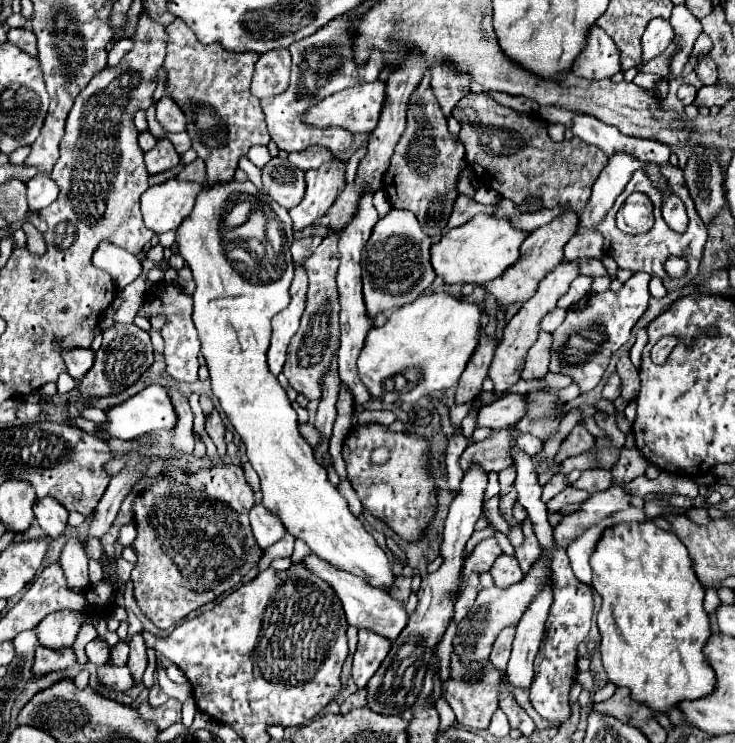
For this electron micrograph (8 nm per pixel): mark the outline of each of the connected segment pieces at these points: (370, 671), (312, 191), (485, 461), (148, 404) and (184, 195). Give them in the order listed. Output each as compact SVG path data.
M359 629L359 643L353 655L353 671L351 671L353 681L359 689L363 689L367 681L375 675L375 671L387 657L389 649L391 643L385 637L367 629Z
M339 155L333 157L333 161L327 161L327 165L305 173L307 193L303 201L289 211L295 231L309 227L313 221L317 221L329 211L329 207L345 185L345 165L347 157Z
M509 429L497 431L491 437L471 443L461 455L461 467L467 469L471 463L479 463L485 471L499 471L511 463L511 433Z
M149 385L147 389L143 389L141 393L137 393L129 401L125 401L123 405L109 409L107 417L109 417L109 423L103 425L103 429L115 439L137 439L141 435L147 435L147 433L153 433L159 429L169 431L177 425L177 413L171 403L171 397L169 397L167 389L163 389L159 385Z
M169 179L163 185L149 187L141 197L143 221L153 233L175 231L185 217L189 217L195 197L201 193L203 185L187 183L179 179Z

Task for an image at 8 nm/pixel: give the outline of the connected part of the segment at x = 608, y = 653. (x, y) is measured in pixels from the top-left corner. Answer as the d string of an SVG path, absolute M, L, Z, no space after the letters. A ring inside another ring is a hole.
M651 521L643 523L621 523L599 539L591 557L593 567L593 589L601 595L603 607L597 615L601 631L601 659L609 681L617 687L627 687L631 699L647 705L655 713L669 713L683 701L701 699L711 695L715 689L715 671L707 661L703 647L711 637L709 615L703 609L705 589L697 581L691 567L687 547L671 531L663 531Z

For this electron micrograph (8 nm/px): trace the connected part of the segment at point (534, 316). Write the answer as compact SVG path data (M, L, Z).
M575 261L571 263L561 263L557 269L553 269L551 273L547 273L547 277L539 283L539 289L537 293L523 305L523 309L507 323L505 331L503 331L503 341L499 343L499 347L495 349L495 357L493 357L493 363L489 367L489 379L493 381L493 393L495 395L505 395L521 377L521 371L523 371L523 361L525 361L525 355L529 351L529 347L535 343L537 335L539 335L539 321L551 311L555 309L557 305L557 299L561 295L567 293L571 281L579 275L579 265Z

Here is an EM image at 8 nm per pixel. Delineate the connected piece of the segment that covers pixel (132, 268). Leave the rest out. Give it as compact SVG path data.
M111 243L99 245L99 249L93 253L93 265L105 269L119 289L133 283L141 275L141 261L129 251Z

